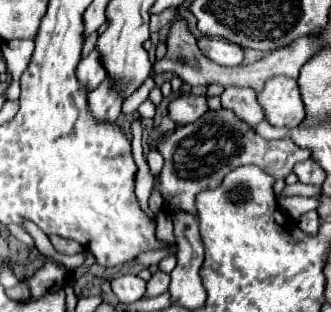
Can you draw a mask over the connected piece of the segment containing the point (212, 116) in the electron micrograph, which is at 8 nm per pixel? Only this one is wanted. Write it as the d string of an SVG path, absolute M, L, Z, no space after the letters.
M231 109L207 111L199 121L183 127L175 127L173 131L165 133L157 141L157 149L165 159L165 165L159 173L157 189L163 193L165 209L171 213L173 209L185 209L191 213L195 211L195 195L205 189L215 189L221 179L239 165L257 165L265 173L271 173L275 179L285 179L293 165L307 159L307 149L299 149L289 137L267 141L259 137L245 121L235 117Z

